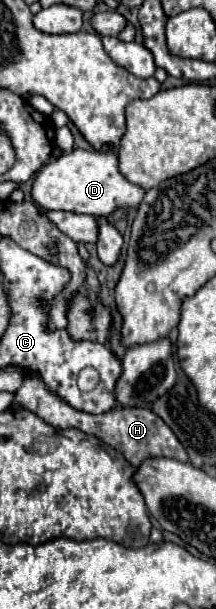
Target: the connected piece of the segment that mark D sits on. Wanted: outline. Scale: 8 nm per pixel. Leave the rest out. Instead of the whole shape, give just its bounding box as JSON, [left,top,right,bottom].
[33,149,145,215]

